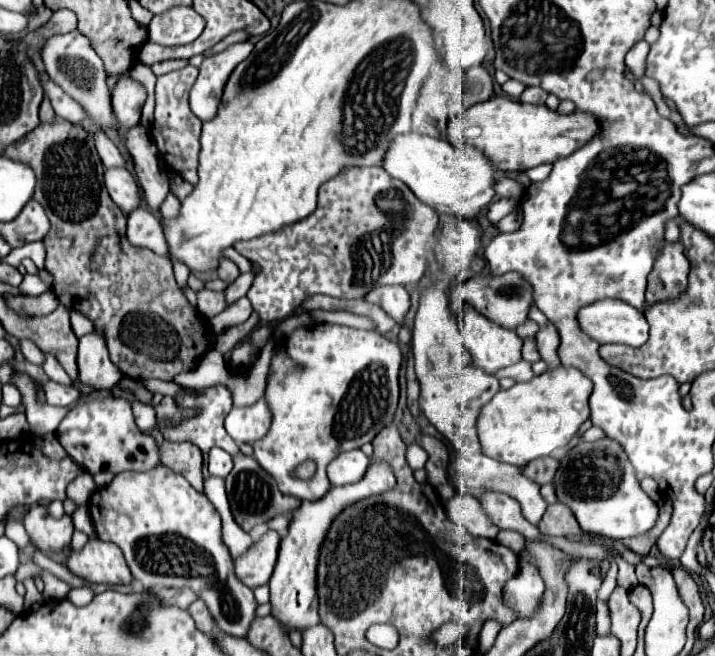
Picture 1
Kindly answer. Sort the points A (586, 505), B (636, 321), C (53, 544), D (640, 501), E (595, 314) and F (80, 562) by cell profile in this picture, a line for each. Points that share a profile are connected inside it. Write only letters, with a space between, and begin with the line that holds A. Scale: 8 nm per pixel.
A D
B E
C
F

